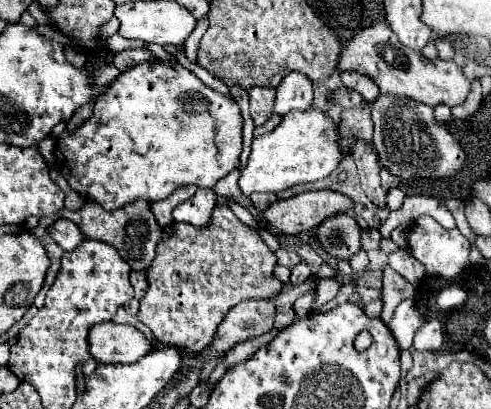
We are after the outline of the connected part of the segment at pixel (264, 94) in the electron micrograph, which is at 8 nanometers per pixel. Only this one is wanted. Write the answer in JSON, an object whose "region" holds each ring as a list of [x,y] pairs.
{"region":[[[251,88],[249,98],[251,98],[251,116],[255,120],[255,126],[263,126],[271,114],[273,114],[273,106],[275,106],[275,88]]]}

